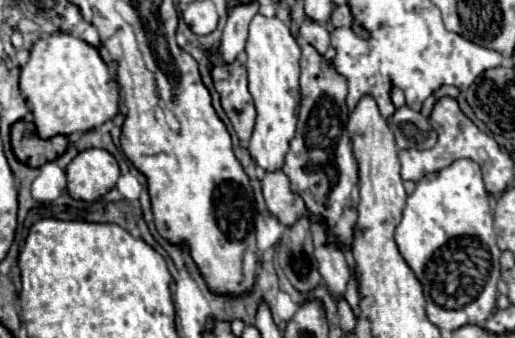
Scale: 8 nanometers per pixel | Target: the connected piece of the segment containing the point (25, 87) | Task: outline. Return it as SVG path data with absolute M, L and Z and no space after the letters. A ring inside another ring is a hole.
M63 31L35 41L27 65L21 67L19 87L33 109L33 121L41 139L91 131L117 115L119 89L115 89L115 81L111 81L109 67L99 51Z

